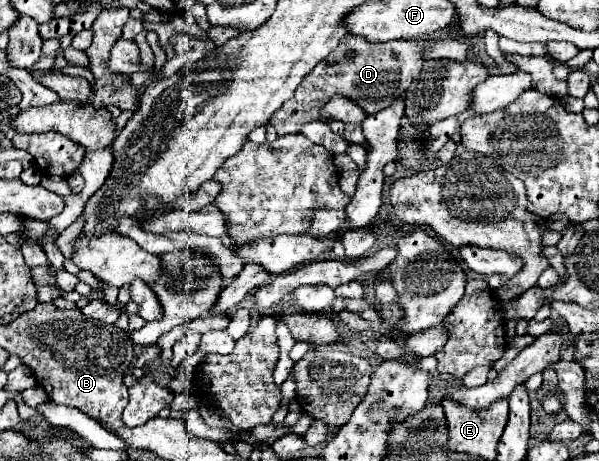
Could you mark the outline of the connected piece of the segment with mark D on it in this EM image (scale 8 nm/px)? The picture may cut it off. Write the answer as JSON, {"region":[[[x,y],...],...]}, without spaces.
{"region":[[[345,36],[337,46],[337,52],[329,54],[325,62],[313,68],[313,74],[304,78],[293,98],[284,102],[275,112],[273,120],[269,120],[277,136],[297,134],[305,124],[315,122],[319,118],[319,110],[329,102],[333,94],[351,96],[367,114],[375,114],[393,102],[395,96],[403,94],[413,78],[423,68],[423,46],[429,46],[427,40],[389,40],[389,42],[369,42],[359,36]]]}

